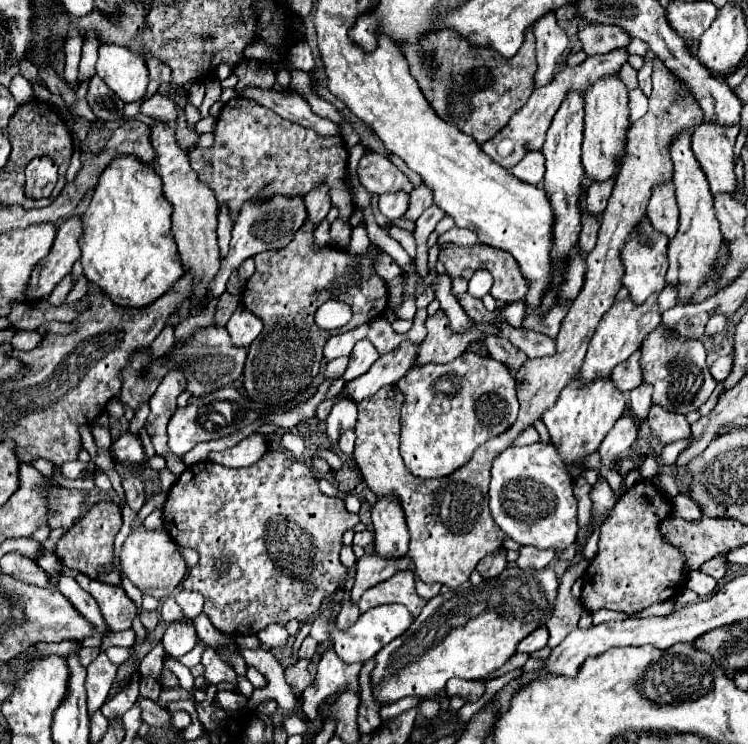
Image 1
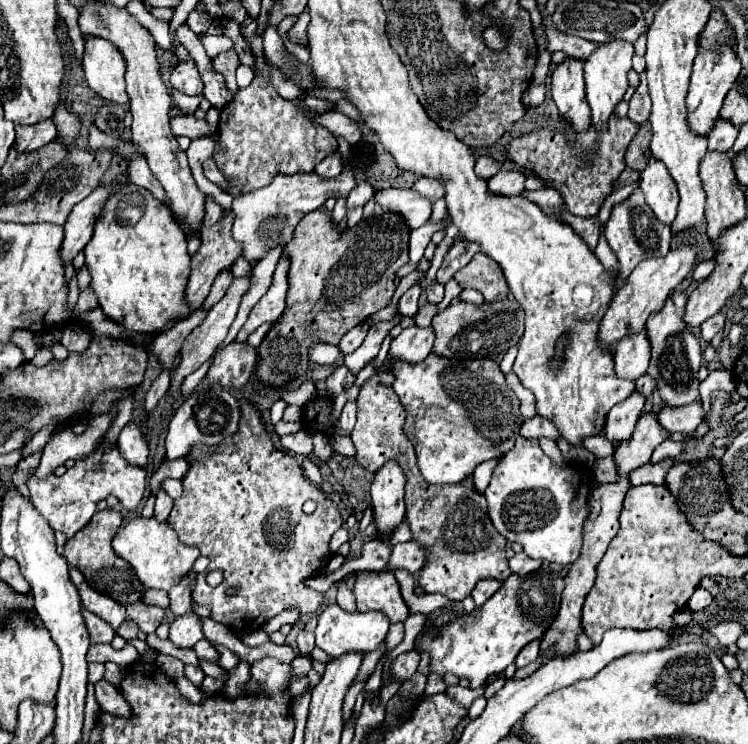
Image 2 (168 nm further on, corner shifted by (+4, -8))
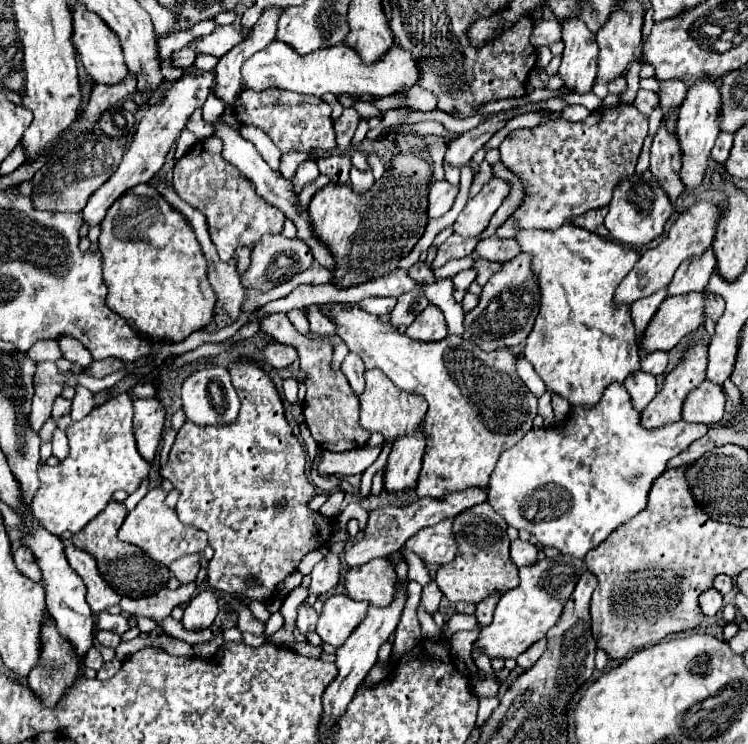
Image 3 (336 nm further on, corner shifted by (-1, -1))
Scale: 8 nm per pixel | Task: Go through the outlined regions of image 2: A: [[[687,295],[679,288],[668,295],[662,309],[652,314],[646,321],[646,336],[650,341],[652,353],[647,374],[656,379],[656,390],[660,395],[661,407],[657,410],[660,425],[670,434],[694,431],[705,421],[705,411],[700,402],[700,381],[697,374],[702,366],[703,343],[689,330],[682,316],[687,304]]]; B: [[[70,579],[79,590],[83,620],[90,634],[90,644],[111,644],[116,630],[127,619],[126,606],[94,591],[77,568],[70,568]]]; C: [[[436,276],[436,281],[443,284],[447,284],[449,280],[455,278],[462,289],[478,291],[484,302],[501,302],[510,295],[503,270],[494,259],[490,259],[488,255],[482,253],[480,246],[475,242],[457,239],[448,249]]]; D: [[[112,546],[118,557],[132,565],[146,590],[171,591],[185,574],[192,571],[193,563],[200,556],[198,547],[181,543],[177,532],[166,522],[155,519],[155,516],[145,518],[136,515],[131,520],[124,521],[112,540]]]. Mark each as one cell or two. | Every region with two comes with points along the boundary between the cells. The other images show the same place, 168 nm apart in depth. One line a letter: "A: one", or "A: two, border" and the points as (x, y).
A: two, border (699, 402), (695, 401), (679, 406), (661, 405)
B: two, border (83, 609), (87, 609), (100, 616), (116, 629)
C: two, border (480, 252), (462, 266), (453, 275), (454, 277)
D: one

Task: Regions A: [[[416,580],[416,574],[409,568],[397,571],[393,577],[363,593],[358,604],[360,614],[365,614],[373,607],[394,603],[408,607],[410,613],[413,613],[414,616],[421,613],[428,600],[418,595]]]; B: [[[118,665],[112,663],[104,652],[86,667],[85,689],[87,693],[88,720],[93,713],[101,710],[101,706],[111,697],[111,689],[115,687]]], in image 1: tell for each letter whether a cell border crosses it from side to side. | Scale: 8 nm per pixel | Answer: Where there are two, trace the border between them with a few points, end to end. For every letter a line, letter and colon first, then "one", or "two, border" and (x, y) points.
A: one
B: one

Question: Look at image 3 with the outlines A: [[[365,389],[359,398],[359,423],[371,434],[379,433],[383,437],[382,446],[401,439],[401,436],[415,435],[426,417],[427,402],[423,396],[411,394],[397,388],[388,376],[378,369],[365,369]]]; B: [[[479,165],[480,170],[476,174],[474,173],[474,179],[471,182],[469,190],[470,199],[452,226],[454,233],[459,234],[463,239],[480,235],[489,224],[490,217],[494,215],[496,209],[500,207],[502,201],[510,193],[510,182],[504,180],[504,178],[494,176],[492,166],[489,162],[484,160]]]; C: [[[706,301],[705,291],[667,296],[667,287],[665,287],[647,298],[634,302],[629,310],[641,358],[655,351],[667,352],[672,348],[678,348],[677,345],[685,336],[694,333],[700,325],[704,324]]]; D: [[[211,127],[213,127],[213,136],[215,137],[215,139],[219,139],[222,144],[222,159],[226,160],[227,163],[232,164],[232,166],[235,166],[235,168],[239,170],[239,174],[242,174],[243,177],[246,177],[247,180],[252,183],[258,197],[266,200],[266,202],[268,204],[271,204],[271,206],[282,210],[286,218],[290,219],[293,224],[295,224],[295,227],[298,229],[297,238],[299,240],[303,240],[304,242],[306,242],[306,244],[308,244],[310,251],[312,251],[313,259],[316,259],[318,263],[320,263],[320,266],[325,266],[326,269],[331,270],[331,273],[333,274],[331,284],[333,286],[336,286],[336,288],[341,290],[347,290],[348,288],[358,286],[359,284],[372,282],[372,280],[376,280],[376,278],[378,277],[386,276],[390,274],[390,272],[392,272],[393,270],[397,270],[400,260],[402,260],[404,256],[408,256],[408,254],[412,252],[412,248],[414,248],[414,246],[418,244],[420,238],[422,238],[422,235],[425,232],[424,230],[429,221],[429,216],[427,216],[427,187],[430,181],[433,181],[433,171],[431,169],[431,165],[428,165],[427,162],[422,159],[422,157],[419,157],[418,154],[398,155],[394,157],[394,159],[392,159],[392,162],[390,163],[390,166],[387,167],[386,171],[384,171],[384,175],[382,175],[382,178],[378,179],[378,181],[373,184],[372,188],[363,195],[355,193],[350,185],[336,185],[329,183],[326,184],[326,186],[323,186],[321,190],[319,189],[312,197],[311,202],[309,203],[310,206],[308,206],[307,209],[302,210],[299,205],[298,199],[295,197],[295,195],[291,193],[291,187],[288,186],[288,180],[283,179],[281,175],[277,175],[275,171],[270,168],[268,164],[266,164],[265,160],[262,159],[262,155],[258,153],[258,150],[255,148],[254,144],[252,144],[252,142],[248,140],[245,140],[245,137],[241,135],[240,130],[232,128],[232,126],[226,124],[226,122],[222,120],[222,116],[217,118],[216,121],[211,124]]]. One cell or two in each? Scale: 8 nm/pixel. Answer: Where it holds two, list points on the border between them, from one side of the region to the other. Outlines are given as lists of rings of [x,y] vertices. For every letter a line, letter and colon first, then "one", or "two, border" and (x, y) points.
A: one
B: two, border (494, 178), (482, 188), (470, 199)
C: two, border (667, 296), (657, 307), (643, 333), (640, 345), (648, 353)
D: two, border (307, 209), (309, 224), (313, 234), (329, 252), (334, 261), (333, 270)

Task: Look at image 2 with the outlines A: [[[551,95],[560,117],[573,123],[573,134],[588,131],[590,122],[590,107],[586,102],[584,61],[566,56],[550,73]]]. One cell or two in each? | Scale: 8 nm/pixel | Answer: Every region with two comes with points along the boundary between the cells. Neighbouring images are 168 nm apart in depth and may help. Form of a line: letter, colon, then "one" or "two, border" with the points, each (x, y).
A: one

